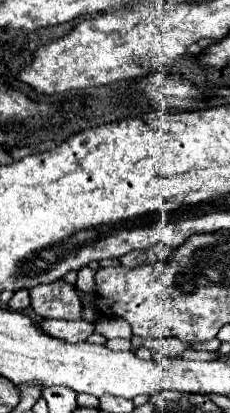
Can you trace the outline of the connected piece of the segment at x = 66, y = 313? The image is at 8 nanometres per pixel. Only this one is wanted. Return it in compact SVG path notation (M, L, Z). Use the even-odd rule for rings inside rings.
M64 281L54 285L38 285L30 289L30 293L36 315L44 319L82 319L82 303L72 285Z

